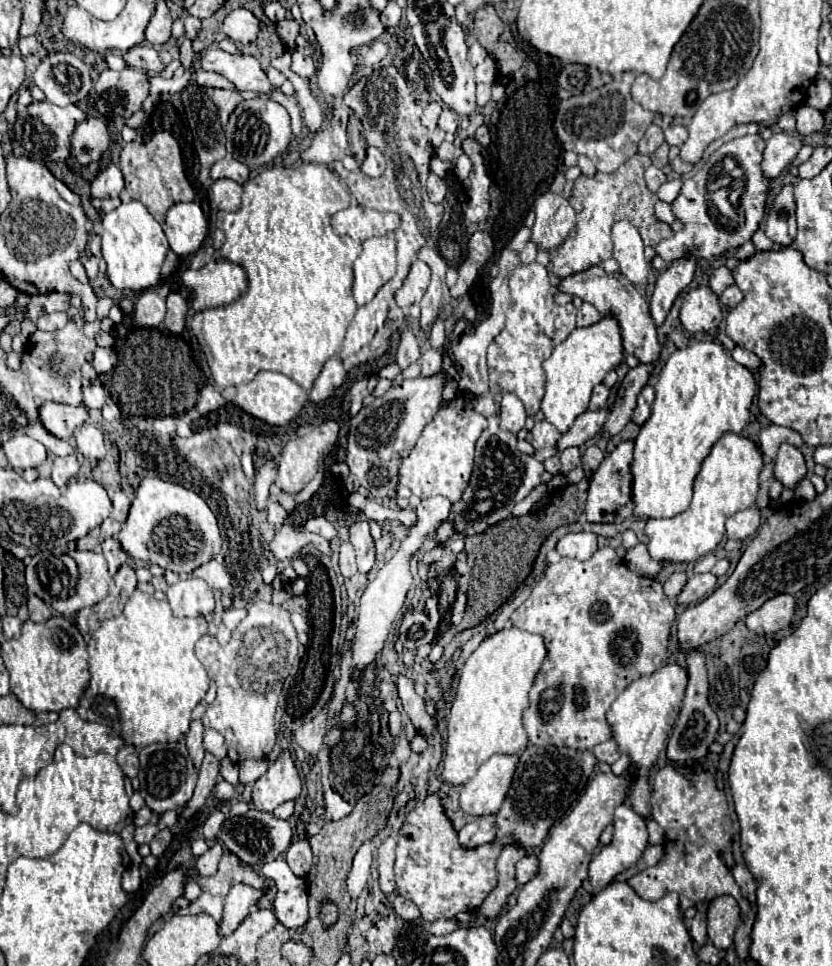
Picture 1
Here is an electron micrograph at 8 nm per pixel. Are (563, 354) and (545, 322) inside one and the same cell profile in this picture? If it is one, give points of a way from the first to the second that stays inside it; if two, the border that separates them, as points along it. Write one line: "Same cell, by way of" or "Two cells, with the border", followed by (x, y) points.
Two cells, with the border (542, 403), (546, 388), (546, 372), (543, 368), (544, 361), (550, 357), (555, 346), (565, 341), (577, 326)

